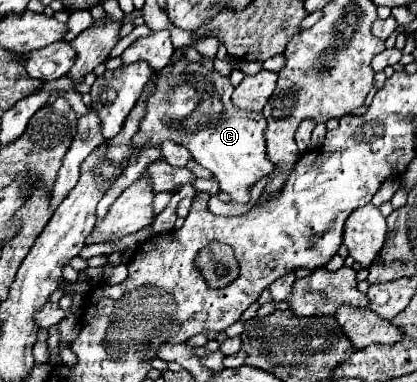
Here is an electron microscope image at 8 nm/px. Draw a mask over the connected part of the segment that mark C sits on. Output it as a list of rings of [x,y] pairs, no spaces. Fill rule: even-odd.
[[[185,57],[181,65],[165,65],[161,71],[157,71],[157,93],[149,97],[149,109],[145,109],[141,133],[133,137],[137,153],[133,153],[133,157],[121,165],[121,171],[131,163],[137,163],[145,149],[161,149],[165,141],[175,141],[185,145],[193,159],[215,175],[219,187],[229,193],[231,201],[247,203],[247,189],[259,177],[269,175],[273,171],[273,163],[265,153],[265,117],[261,113],[249,115],[247,111],[235,109],[231,103],[233,91],[235,87],[231,85],[229,77],[223,77],[217,69],[203,67],[203,63]],[[215,101],[221,103],[221,111],[215,111]]]

